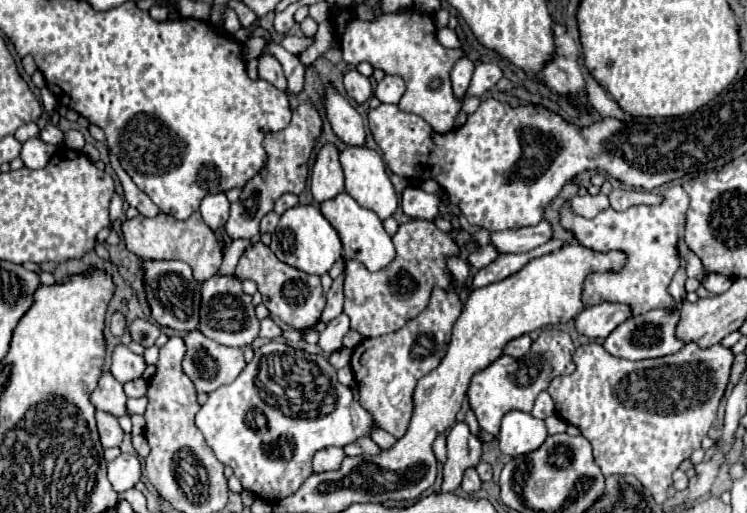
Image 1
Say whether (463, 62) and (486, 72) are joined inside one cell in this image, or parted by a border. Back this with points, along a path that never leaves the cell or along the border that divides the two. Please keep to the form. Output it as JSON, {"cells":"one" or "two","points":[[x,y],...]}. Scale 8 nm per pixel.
{"cells":"two","points":[[466,97],[473,77],[473,72],[475,71],[475,66]]}

